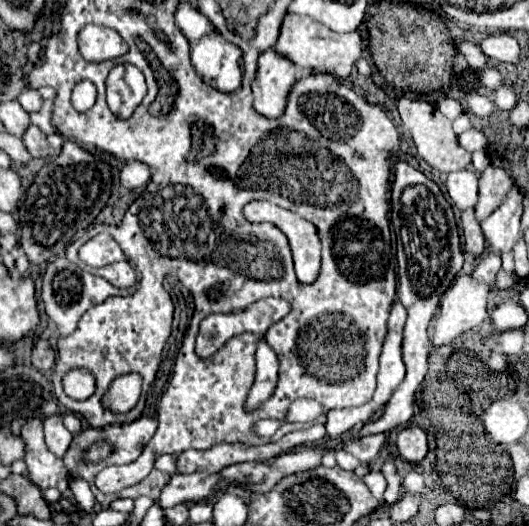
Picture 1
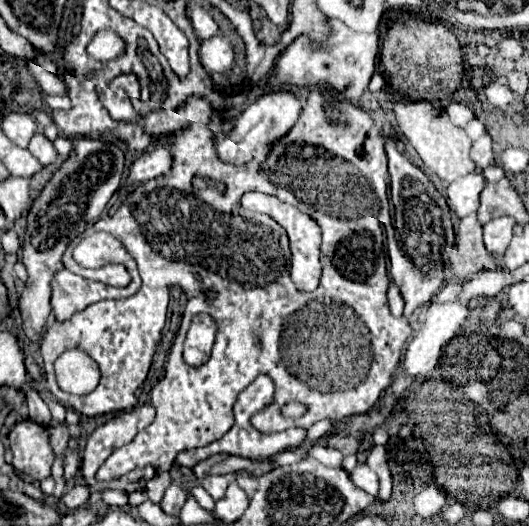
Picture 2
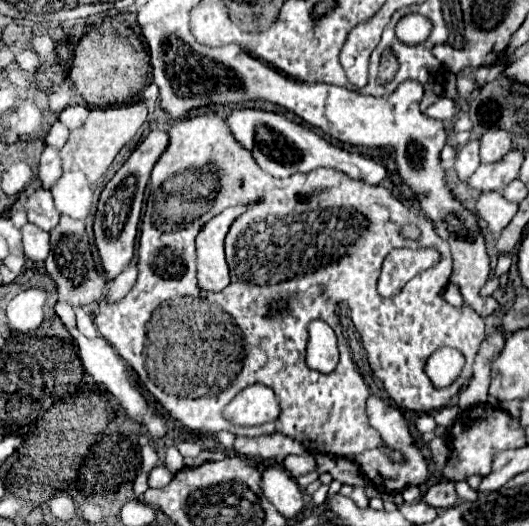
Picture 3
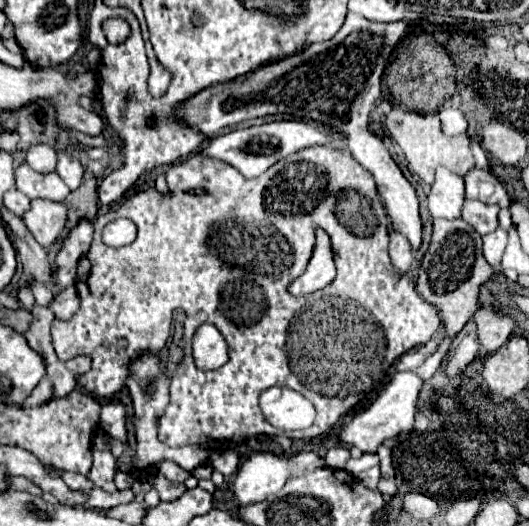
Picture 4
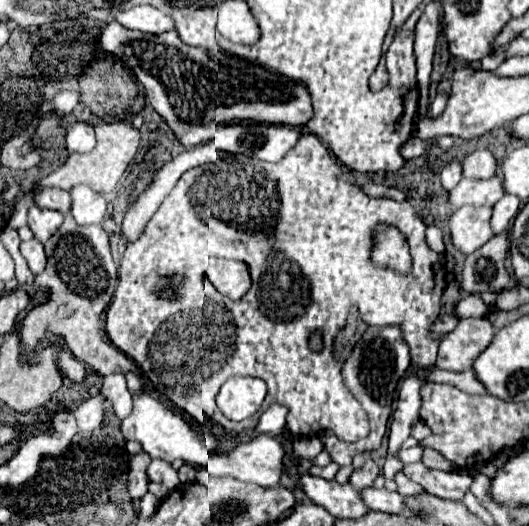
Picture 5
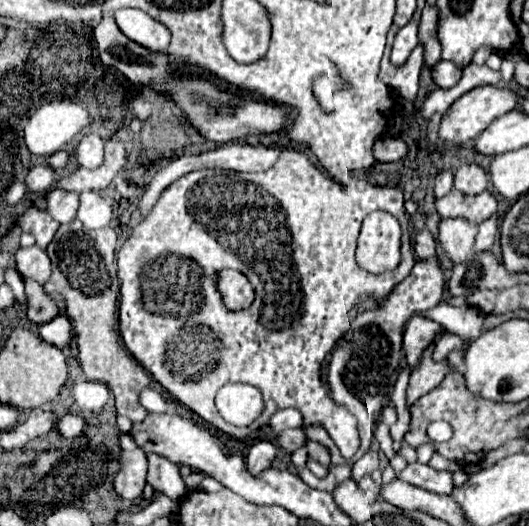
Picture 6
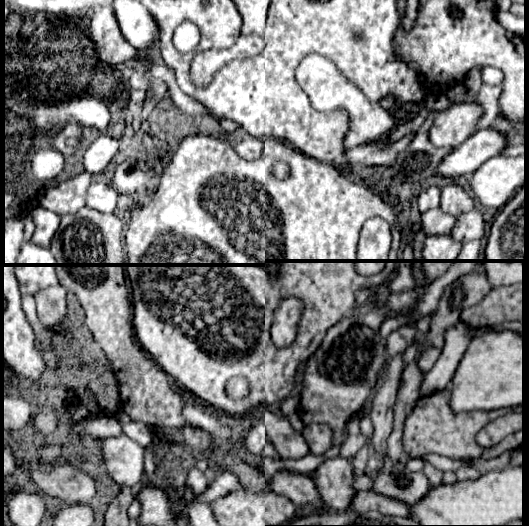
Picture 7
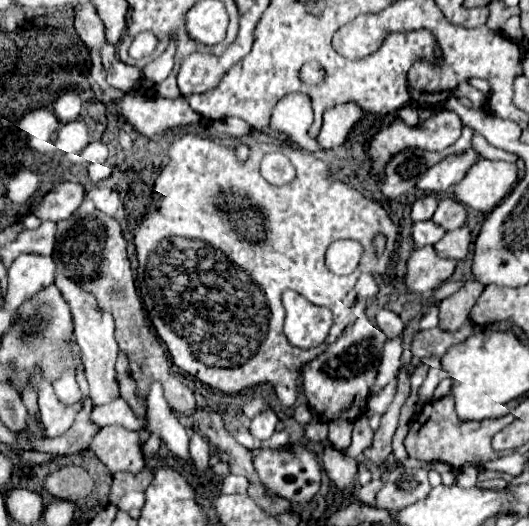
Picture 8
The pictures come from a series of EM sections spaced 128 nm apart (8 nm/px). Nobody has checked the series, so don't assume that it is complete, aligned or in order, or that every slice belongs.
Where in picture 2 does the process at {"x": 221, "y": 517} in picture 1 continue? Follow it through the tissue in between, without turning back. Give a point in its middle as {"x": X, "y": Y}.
{"x": 233, "y": 505}

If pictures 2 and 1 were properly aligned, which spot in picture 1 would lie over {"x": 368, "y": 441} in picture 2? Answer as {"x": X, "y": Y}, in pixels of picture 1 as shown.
{"x": 374, "y": 443}

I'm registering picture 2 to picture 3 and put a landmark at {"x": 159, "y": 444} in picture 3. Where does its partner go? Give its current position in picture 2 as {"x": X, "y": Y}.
{"x": 363, "y": 442}

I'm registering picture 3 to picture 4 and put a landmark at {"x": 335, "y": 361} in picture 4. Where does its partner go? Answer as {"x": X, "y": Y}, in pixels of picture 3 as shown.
{"x": 193, "y": 361}

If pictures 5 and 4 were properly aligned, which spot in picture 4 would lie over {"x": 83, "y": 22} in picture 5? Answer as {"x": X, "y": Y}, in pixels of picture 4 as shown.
{"x": 445, "y": 15}

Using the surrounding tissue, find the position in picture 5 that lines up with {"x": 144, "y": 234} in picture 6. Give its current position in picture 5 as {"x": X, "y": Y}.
{"x": 143, "y": 232}

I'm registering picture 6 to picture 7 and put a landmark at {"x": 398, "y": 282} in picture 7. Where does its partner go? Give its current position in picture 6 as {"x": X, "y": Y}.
{"x": 405, "y": 274}

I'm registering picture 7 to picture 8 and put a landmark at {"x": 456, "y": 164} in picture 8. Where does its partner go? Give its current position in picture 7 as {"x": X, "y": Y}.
{"x": 456, "y": 163}

